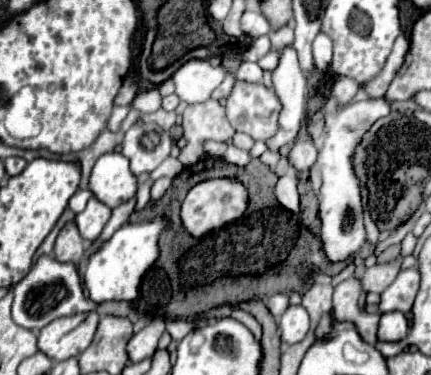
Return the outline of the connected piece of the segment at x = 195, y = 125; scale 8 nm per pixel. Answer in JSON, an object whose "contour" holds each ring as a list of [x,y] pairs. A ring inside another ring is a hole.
{"contour":[[[216,100],[190,104],[186,108],[186,116],[182,118],[184,138],[188,140],[188,146],[180,154],[180,162],[184,166],[196,164],[204,156],[202,144],[206,140],[228,142],[236,132],[224,114],[224,106]]]}

